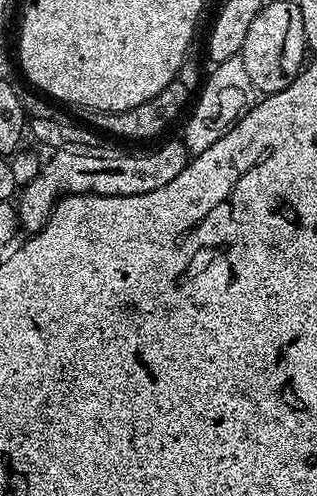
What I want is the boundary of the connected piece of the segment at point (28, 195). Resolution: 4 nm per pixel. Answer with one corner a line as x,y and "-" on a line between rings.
175,142
166,144
154,152
156,159
164,158
164,170
157,170
155,162
142,156
135,156
132,152
102,152
103,150
54,150
45,157
39,173
26,185
20,188
16,196
17,227
26,234
39,232
48,222
52,210
58,205
63,196
139,196
148,194
152,190
160,190
160,186
166,186
172,182
180,170
188,163
188,153
185,144

